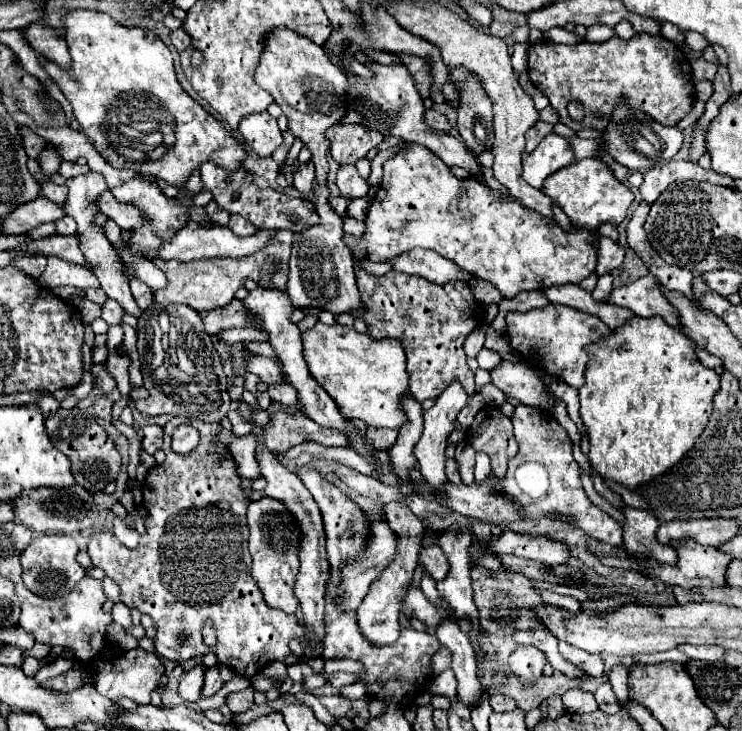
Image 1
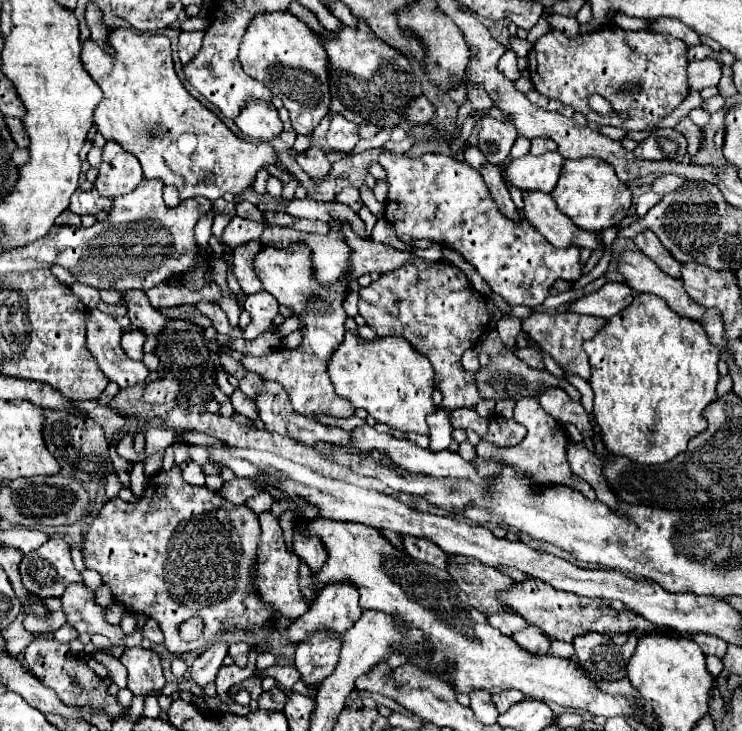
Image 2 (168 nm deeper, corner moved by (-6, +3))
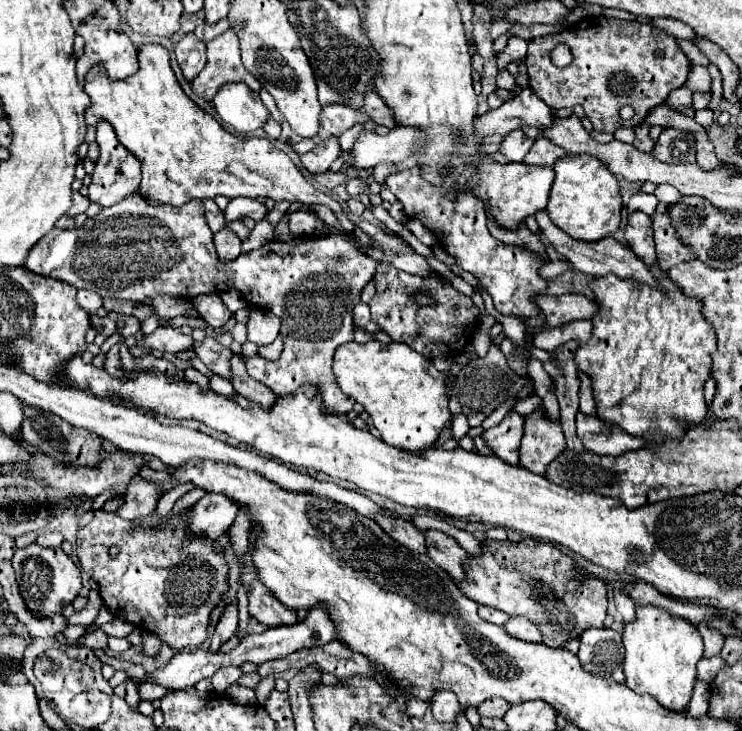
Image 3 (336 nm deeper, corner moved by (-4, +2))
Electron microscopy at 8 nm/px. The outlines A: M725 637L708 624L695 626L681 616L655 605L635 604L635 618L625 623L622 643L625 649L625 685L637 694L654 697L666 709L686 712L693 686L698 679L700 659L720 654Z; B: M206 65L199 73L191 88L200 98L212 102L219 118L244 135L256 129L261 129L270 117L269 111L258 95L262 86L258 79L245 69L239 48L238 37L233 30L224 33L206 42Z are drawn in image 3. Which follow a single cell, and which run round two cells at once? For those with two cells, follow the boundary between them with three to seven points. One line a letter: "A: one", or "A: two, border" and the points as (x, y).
A: two, border (698, 626), (697, 630), (703, 643), (704, 655)
B: two, border (257, 92), (241, 81), (231, 81), (222, 85), (216, 91), (212, 101)

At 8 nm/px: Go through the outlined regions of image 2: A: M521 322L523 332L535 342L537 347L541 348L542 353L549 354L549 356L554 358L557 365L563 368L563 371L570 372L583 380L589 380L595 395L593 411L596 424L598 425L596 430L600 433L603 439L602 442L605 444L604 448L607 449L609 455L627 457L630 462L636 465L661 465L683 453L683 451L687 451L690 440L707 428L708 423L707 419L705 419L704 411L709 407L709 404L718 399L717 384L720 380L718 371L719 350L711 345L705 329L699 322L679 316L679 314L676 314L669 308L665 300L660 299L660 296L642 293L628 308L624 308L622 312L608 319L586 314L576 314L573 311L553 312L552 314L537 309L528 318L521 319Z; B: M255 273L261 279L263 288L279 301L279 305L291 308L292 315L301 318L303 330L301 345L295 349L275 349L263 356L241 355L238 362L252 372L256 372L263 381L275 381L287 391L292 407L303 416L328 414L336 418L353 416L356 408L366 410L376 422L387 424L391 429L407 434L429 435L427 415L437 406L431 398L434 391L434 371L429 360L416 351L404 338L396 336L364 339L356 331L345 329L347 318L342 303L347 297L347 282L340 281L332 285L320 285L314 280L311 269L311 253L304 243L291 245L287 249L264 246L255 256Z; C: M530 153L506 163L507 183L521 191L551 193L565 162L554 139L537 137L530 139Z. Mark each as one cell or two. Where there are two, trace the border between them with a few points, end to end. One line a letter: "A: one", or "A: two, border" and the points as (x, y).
A: two, border (607, 319), (595, 334), (582, 345), (590, 367), (589, 379)
B: two, border (346, 330), (342, 341), (327, 360), (325, 369), (334, 391), (346, 398), (355, 408)
C: two, border (557, 151), (549, 150), (540, 154), (530, 153)

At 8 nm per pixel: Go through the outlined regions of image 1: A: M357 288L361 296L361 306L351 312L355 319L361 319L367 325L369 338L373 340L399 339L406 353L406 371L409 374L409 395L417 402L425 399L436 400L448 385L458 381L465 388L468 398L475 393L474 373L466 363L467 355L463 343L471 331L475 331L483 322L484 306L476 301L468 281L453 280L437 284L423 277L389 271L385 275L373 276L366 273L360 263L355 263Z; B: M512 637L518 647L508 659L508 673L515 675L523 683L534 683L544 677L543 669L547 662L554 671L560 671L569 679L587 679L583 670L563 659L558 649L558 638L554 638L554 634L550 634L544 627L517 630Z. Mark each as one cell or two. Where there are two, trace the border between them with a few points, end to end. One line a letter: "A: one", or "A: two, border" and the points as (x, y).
A: one
B: two, border (518, 644), (536, 646), (543, 653), (547, 661)

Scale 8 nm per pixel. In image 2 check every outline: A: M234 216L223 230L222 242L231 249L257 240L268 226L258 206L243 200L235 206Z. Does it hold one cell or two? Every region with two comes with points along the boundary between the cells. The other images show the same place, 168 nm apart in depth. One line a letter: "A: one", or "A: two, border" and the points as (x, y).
A: two, border (235, 215), (250, 218), (265, 223)

